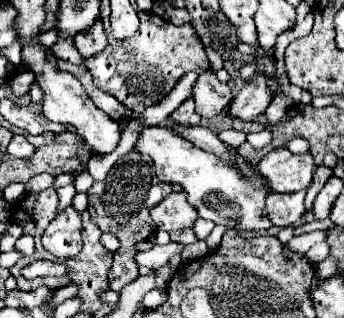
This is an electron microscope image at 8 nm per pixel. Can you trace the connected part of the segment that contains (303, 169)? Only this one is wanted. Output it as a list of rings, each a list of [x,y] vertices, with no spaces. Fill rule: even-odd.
[[[278,147],[270,151],[256,167],[268,181],[274,193],[294,193],[308,189],[314,175],[314,157],[308,153],[296,155],[288,147]]]

